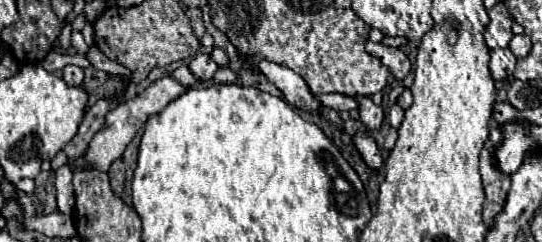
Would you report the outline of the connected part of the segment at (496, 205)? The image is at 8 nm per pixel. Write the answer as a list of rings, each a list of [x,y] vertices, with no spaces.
[[[497,124],[491,126],[489,140],[481,152],[481,176],[483,176],[483,188],[485,188],[485,202],[483,202],[483,220],[485,224],[491,224],[491,220],[501,212],[511,178],[503,172],[499,172],[493,166],[493,148],[501,142],[501,130]]]

